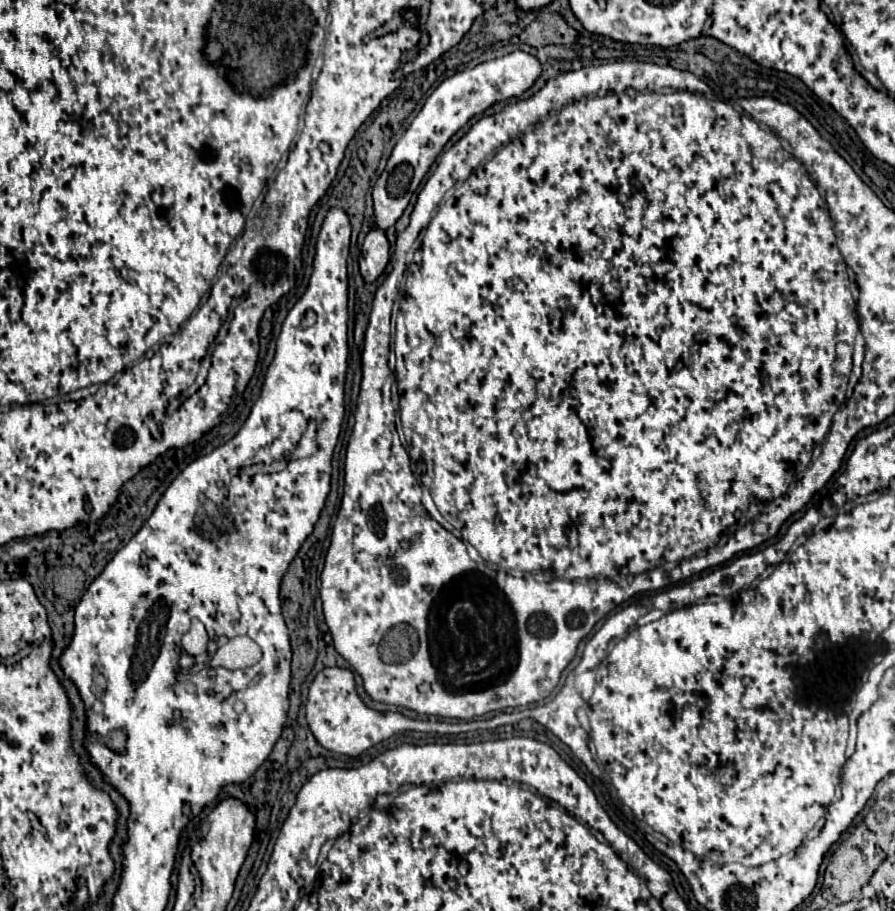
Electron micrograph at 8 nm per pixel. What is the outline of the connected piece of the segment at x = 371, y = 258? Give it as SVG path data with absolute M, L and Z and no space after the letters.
M373 228L361 246L361 258L359 268L365 282L373 282L381 276L389 262L389 242L381 228Z

